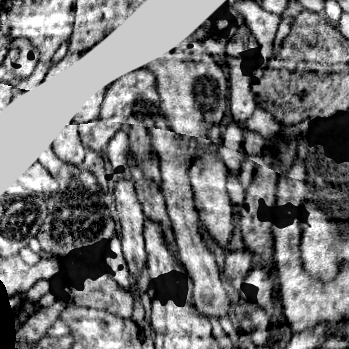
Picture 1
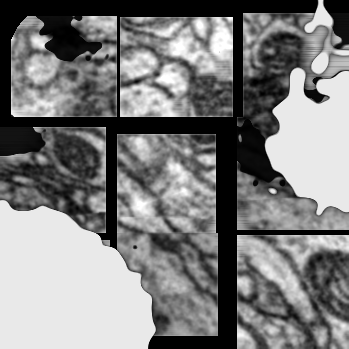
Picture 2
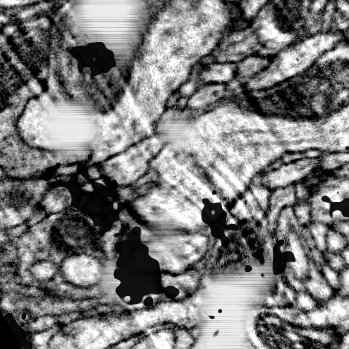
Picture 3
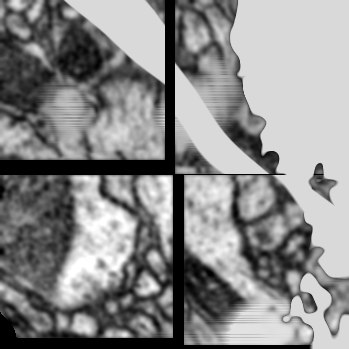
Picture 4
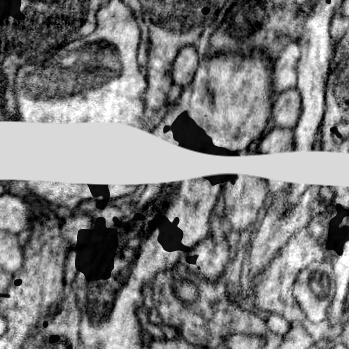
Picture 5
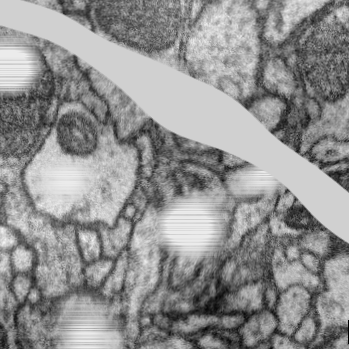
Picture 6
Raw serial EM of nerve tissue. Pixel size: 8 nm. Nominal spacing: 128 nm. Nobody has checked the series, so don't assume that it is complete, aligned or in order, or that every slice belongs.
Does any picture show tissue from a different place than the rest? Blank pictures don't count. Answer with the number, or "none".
none

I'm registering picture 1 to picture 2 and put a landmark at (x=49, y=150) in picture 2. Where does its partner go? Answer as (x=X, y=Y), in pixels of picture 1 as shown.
(x=212, y=80)

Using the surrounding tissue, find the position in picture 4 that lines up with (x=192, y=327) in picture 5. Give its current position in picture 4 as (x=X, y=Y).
(x=286, y=235)

